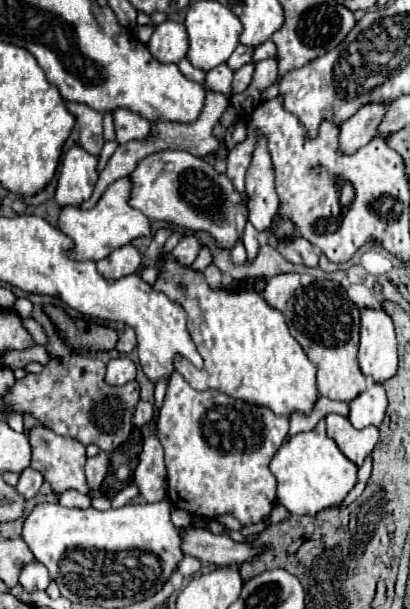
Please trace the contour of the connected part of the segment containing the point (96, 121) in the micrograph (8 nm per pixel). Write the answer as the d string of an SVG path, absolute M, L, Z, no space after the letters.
M66 103L66 107L76 117L76 123L80 127L80 147L90 155L98 155L104 145L102 115L82 103Z

